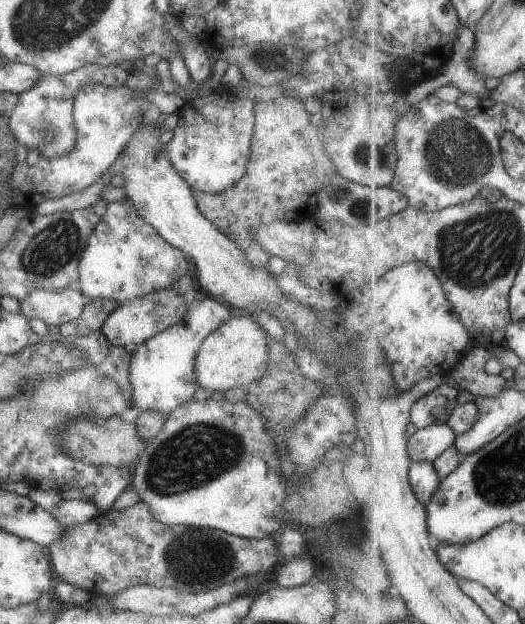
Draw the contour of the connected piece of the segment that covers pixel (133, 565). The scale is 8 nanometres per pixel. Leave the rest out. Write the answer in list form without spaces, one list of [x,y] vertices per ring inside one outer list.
[[[140,500],[119,511],[112,508],[100,510],[89,521],[64,528],[65,532],[62,531],[58,538],[46,546],[52,572],[60,580],[87,592],[92,597],[94,595],[109,597],[136,584],[175,588],[187,593],[210,590],[256,573],[271,575],[272,566],[278,559],[276,544],[270,536],[247,539],[216,529],[168,526],[154,520],[148,506]]]

